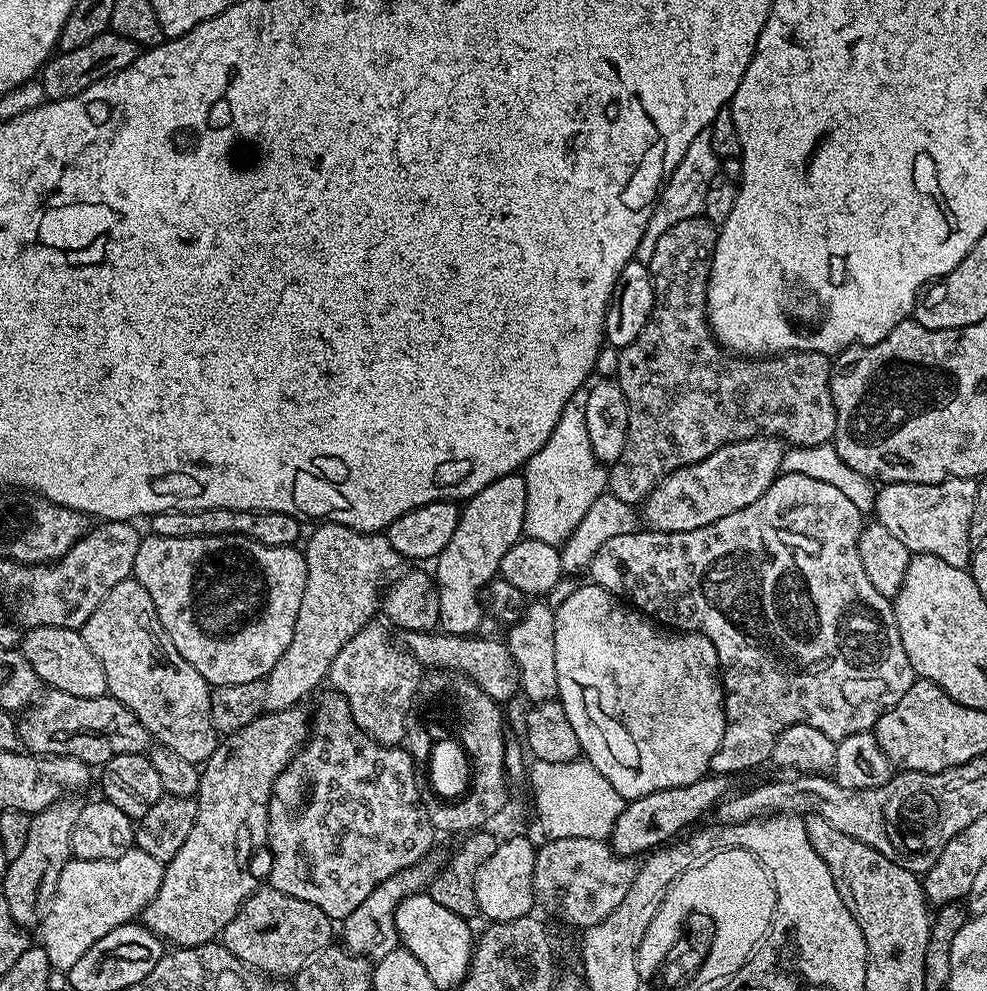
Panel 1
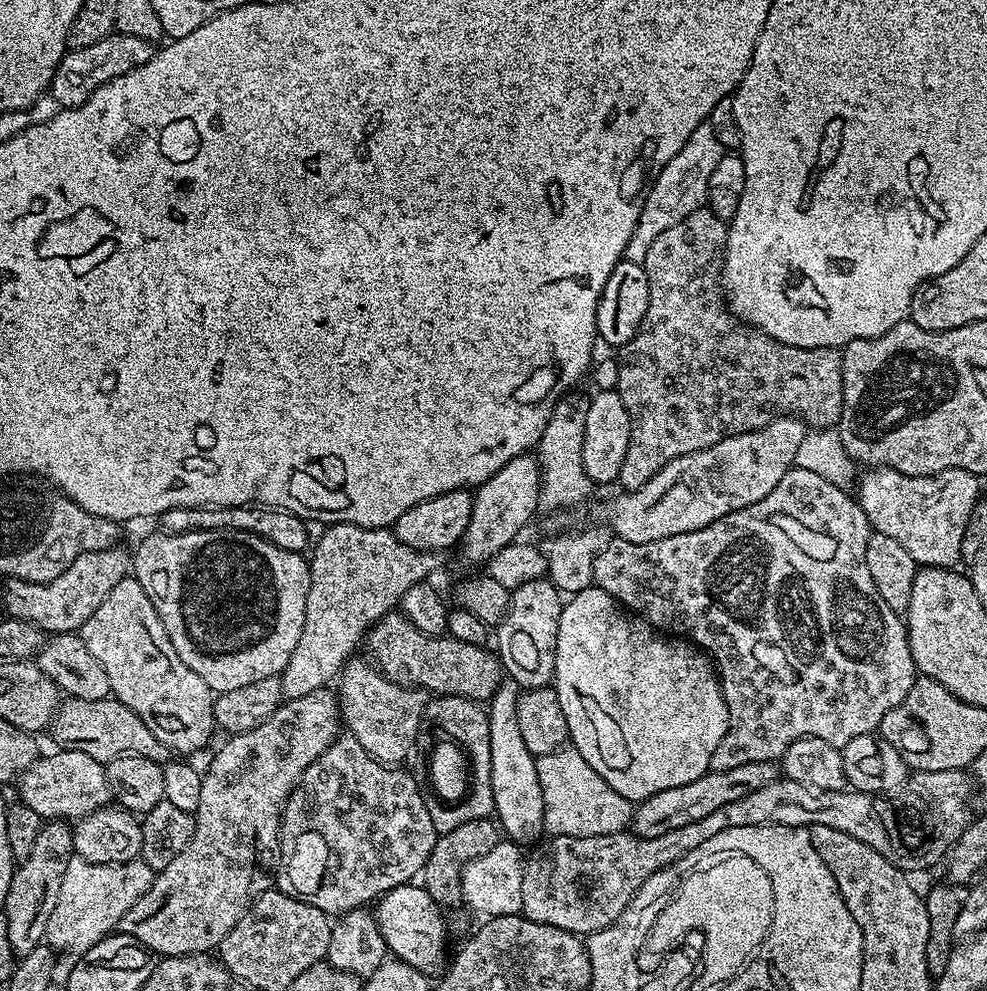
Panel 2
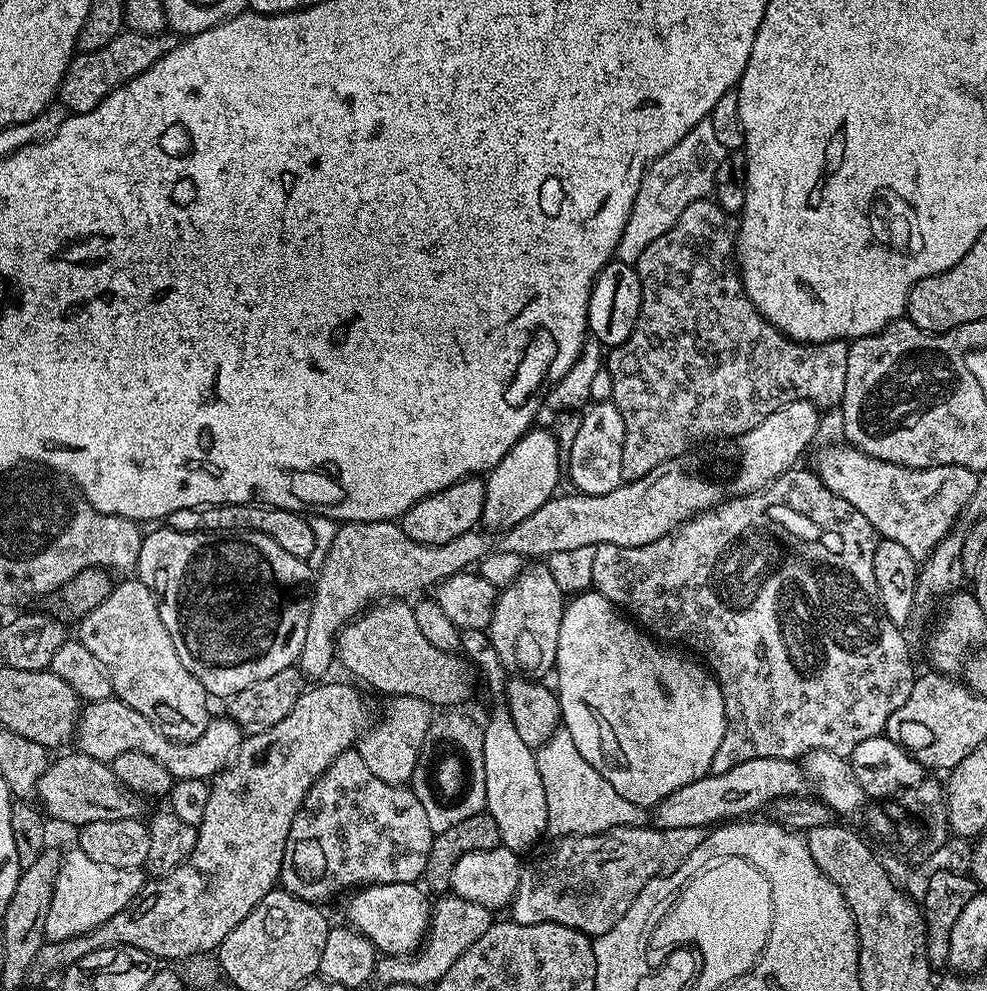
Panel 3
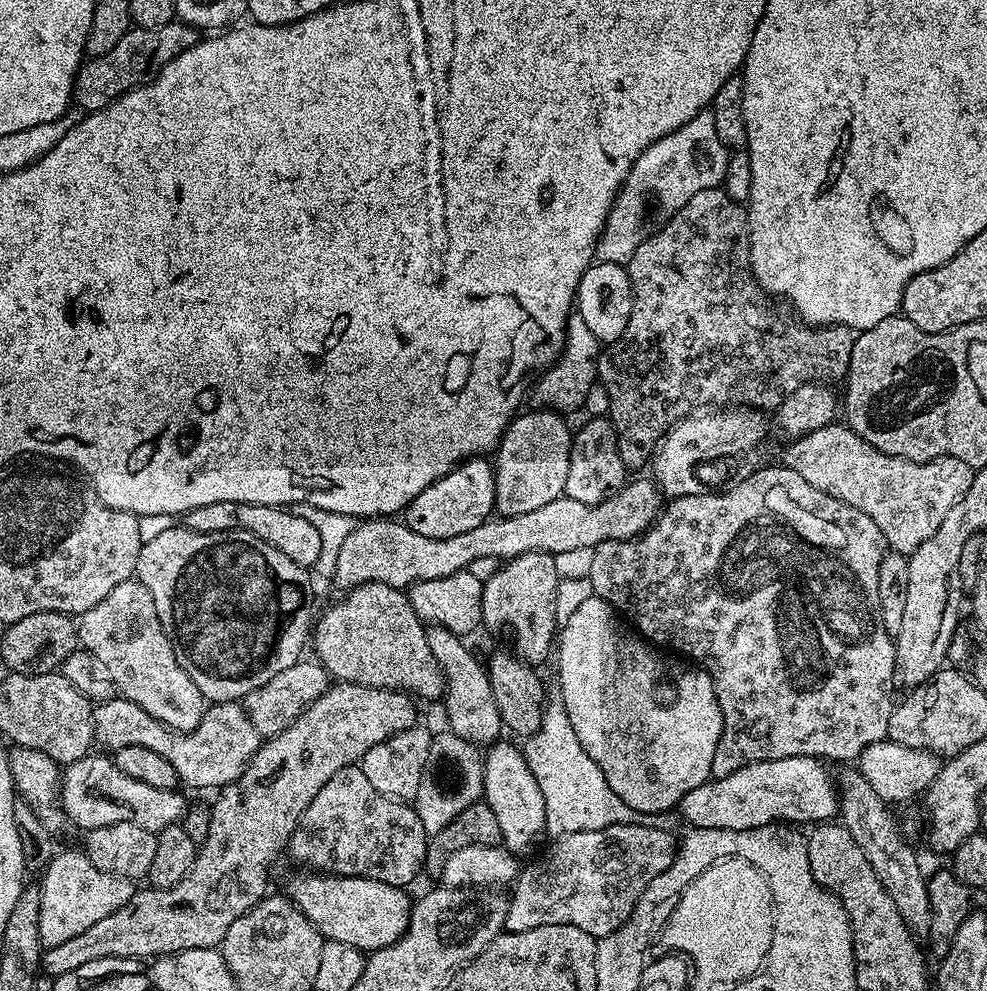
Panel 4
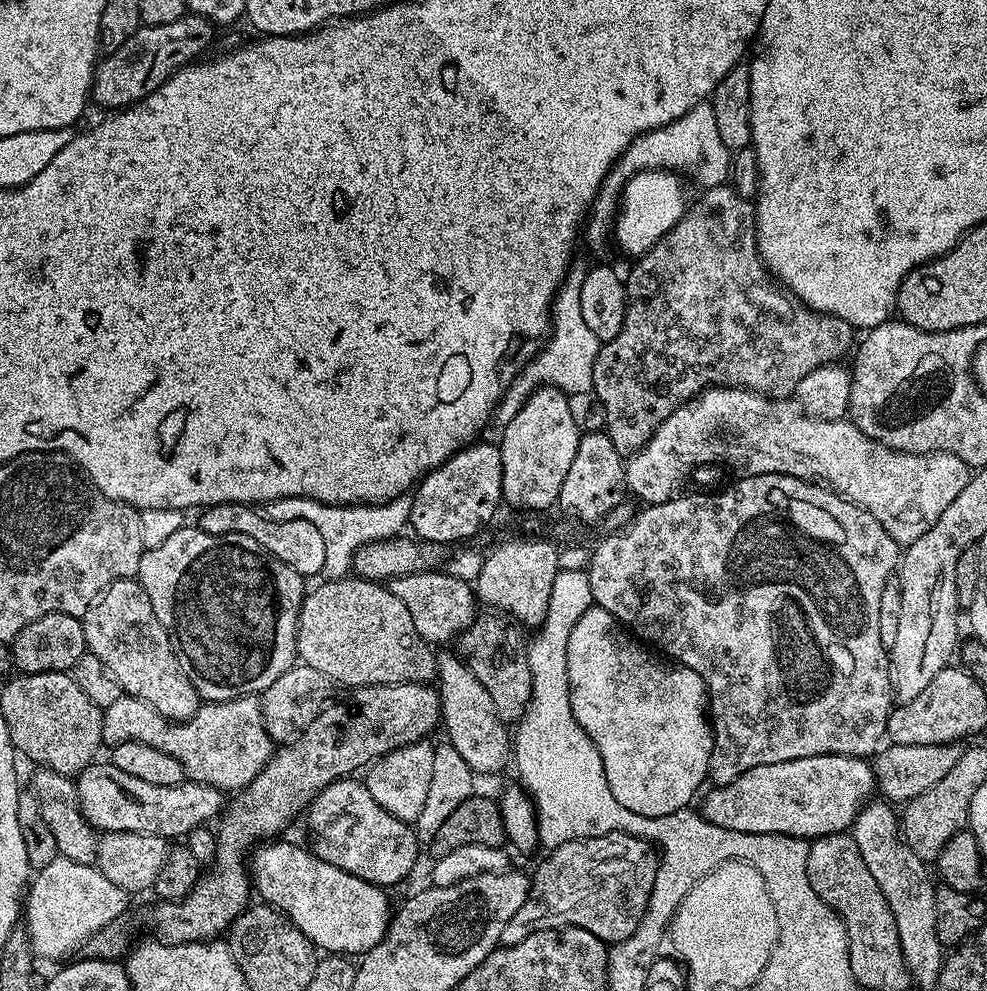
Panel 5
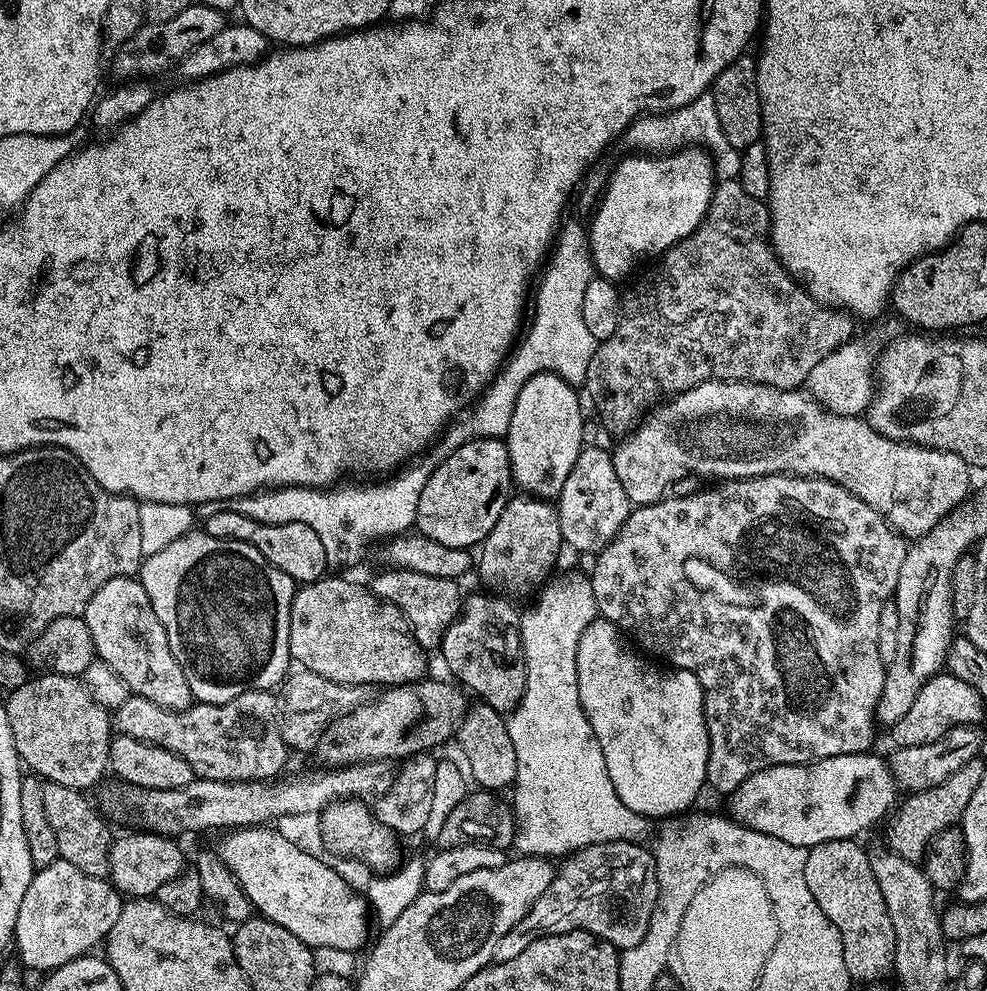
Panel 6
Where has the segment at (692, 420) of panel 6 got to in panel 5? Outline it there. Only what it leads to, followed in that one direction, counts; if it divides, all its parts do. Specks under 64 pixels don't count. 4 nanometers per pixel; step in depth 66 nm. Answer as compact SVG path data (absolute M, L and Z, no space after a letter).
M713 386L705 388L700 395L688 400L680 408L670 414L654 430L654 434L646 442L642 450L627 457L624 465L624 483L627 491L645 505L661 504L670 498L668 487L676 484L688 468L695 464L729 464L737 468L744 476L758 474L782 474L797 476L800 480L819 482L825 488L831 488L843 500L857 504L862 510L874 514L878 522L882 522L882 530L894 538L894 542L907 546L918 542L938 518L942 518L942 510L966 490L970 479L970 469L962 458L945 452L899 452L888 448L882 442L862 434L858 426L843 420L819 420L798 410L798 404L792 398L764 396L760 392L751 392L748 388L726 388Z

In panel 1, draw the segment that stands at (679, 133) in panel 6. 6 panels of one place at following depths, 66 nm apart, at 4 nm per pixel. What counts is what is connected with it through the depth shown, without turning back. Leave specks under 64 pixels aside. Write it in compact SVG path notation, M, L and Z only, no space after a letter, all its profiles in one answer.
M708 131L698 134L694 138L694 142L690 142L690 150L686 150L686 154L682 154L682 162L678 162L678 166L668 177L658 197L658 203L655 205L654 215L646 234L642 234L642 242L636 251L636 259L643 264L648 264L654 254L654 246L658 242L658 238L666 229L674 226L674 222L686 222L686 218L694 218L703 213L706 190L712 179L716 177L717 171L718 157L714 154L714 146L710 146L710 134Z

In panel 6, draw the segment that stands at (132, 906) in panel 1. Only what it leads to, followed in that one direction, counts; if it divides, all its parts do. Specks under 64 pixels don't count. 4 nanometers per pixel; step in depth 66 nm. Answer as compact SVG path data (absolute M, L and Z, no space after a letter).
M65 860L50 862L50 866L37 868L33 871L30 886L26 886L26 894L22 898L22 906L18 906L18 922L14 933L14 952L20 955L20 960L28 968L33 968L39 974L47 974L53 968L61 968L66 962L76 960L80 956L89 955L96 943L103 941L118 922L121 893L112 887L107 879L82 874L78 866Z

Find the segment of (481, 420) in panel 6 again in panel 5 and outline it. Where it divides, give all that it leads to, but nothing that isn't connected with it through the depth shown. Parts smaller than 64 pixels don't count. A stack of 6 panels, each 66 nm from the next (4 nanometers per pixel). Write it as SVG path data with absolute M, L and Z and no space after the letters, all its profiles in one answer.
M579 262L573 263L568 269L563 284L556 292L556 298L552 301L550 309L552 322L550 335L542 350L520 369L514 378L514 382L504 392L504 397L496 405L494 413L495 423L503 426L518 414L518 410L524 405L525 400L541 386L555 386L569 397L589 395L592 392L592 379L594 378L594 358L600 353L602 341L582 322L582 310L580 309L580 291L584 281L585 265Z

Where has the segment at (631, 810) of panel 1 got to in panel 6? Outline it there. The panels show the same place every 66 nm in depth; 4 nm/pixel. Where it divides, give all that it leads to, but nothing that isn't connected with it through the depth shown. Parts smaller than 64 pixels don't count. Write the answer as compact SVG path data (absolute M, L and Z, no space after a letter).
M869 750L831 756L810 764L763 768L746 777L730 793L727 811L737 824L770 834L770 838L782 838L790 846L809 849L822 842L859 837L859 832L878 823L884 815L887 817L898 800L889 761L874 753Z

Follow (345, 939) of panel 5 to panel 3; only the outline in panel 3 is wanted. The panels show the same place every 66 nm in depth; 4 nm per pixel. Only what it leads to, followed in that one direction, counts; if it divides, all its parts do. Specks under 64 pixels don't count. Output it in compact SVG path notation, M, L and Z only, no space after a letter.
M370 884L353 891L348 898L347 923L366 937L377 953L385 957L407 956L424 942L430 919L430 900L427 900L429 897L423 887L416 884Z

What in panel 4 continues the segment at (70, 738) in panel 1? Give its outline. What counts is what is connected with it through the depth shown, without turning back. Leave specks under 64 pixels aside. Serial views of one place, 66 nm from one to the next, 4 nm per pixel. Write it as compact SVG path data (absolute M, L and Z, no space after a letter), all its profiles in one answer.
M123 698L97 703L92 709L92 721L96 731L95 743L104 747L101 749L146 746L161 758L166 758L170 766L174 766L180 784L185 789L225 788L242 775L262 743L258 730L254 730L254 722L250 722L243 703L240 702L216 702L205 707L202 722L198 722L193 732L173 731L158 722L158 718L150 718L150 714L142 710L142 706L134 706L134 702Z

